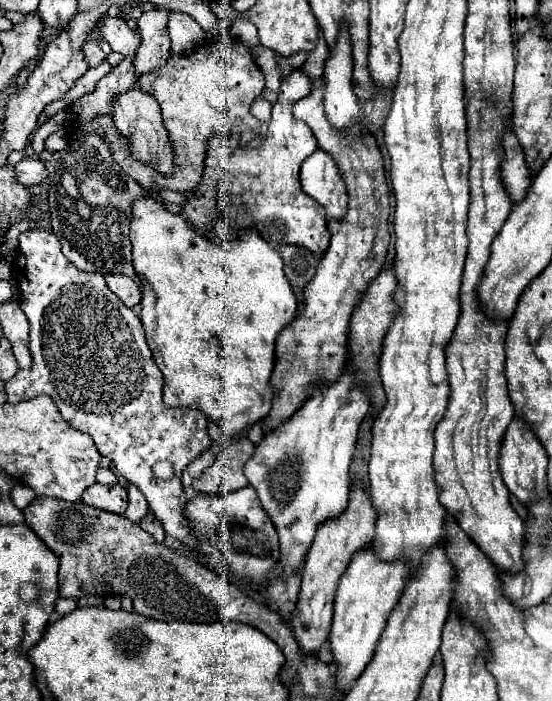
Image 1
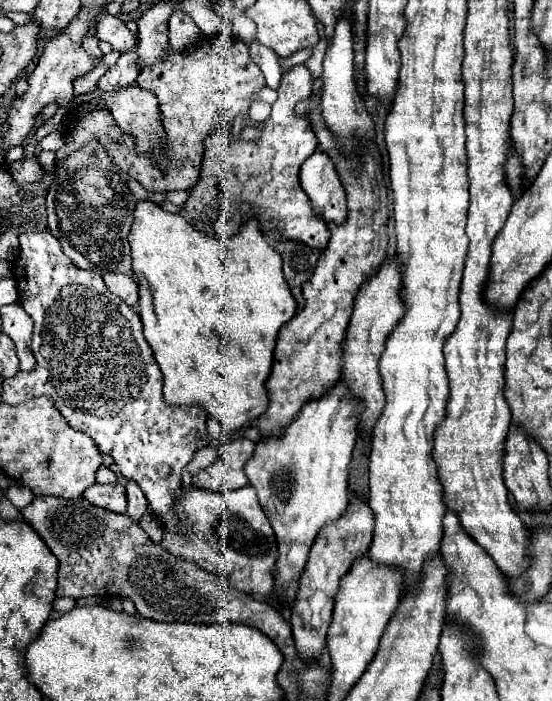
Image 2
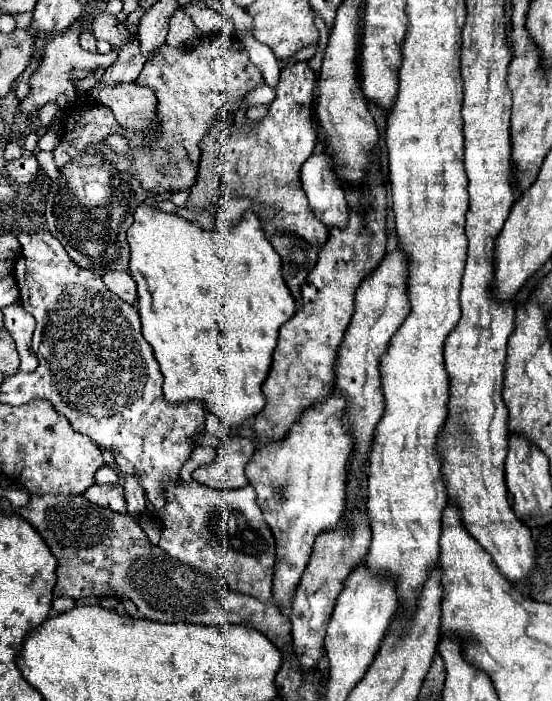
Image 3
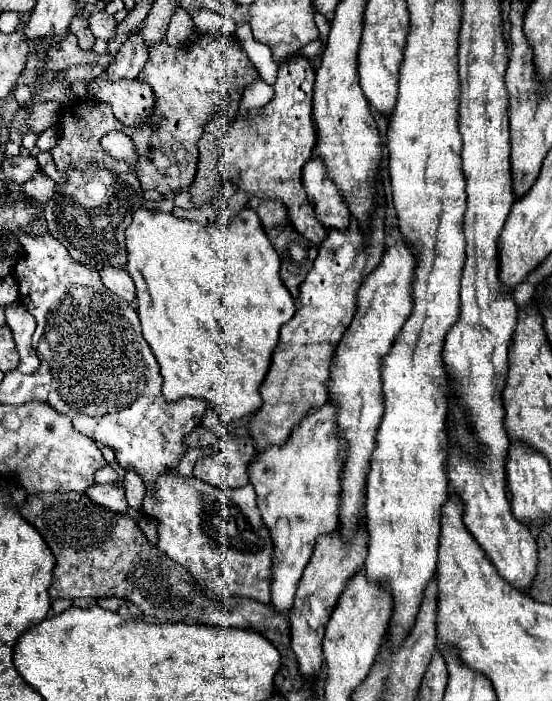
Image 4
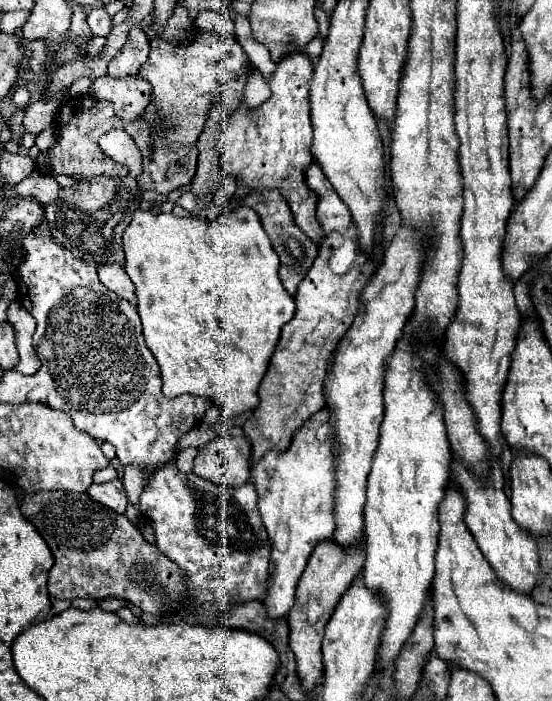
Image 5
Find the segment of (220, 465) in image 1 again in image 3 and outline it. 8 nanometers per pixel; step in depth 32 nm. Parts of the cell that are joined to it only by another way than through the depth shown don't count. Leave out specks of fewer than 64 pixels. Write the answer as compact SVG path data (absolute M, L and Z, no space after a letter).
M226 435L218 446L216 458L208 466L196 470L192 480L216 490L244 488L248 484L244 466L250 462L255 450L256 446L250 438Z

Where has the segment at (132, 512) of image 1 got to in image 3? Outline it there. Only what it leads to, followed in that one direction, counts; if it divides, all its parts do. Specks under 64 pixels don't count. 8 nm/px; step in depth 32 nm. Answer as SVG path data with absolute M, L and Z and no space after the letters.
M126 476L126 482L124 482L124 488L126 488L126 500L128 500L128 514L138 518L146 512L146 494L144 490L138 486L136 478L132 476Z

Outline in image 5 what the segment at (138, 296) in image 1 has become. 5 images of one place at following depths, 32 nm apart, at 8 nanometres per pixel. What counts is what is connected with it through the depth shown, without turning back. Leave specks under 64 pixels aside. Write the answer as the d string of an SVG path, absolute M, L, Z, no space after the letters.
M106 264L106 266L98 268L98 274L100 274L102 284L108 290L116 292L120 298L124 298L128 302L134 300L134 286L122 264Z

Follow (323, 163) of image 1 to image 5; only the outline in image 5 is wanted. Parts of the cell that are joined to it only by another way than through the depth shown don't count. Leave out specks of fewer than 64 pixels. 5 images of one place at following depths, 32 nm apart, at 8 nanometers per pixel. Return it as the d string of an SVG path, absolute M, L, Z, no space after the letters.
M312 162L312 166L306 168L304 172L306 186L318 196L316 204L316 216L320 226L324 228L326 234L330 232L346 232L352 218L348 206L344 206L342 198L336 194L334 186L328 182L324 172L320 170L318 162Z

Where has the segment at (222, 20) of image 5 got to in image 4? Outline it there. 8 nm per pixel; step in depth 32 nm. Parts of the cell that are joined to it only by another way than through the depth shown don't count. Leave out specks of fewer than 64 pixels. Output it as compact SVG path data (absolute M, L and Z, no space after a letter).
M200 8L200 10L192 10L192 20L196 24L196 28L200 32L206 32L206 34L226 34L226 36L234 36L234 22L218 12L212 12L212 10L206 10L206 8Z

